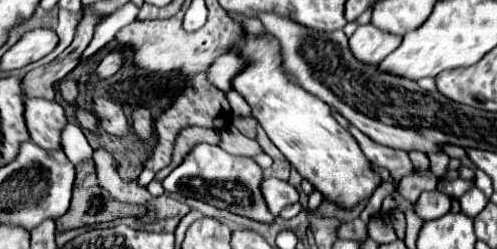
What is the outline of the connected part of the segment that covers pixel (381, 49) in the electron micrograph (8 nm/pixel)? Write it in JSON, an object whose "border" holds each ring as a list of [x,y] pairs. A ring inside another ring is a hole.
{"border":[[[361,25],[351,37],[349,45],[353,55],[363,63],[381,63],[389,53],[393,53],[401,45],[401,35],[393,35],[387,31],[381,31],[377,27]]]}

